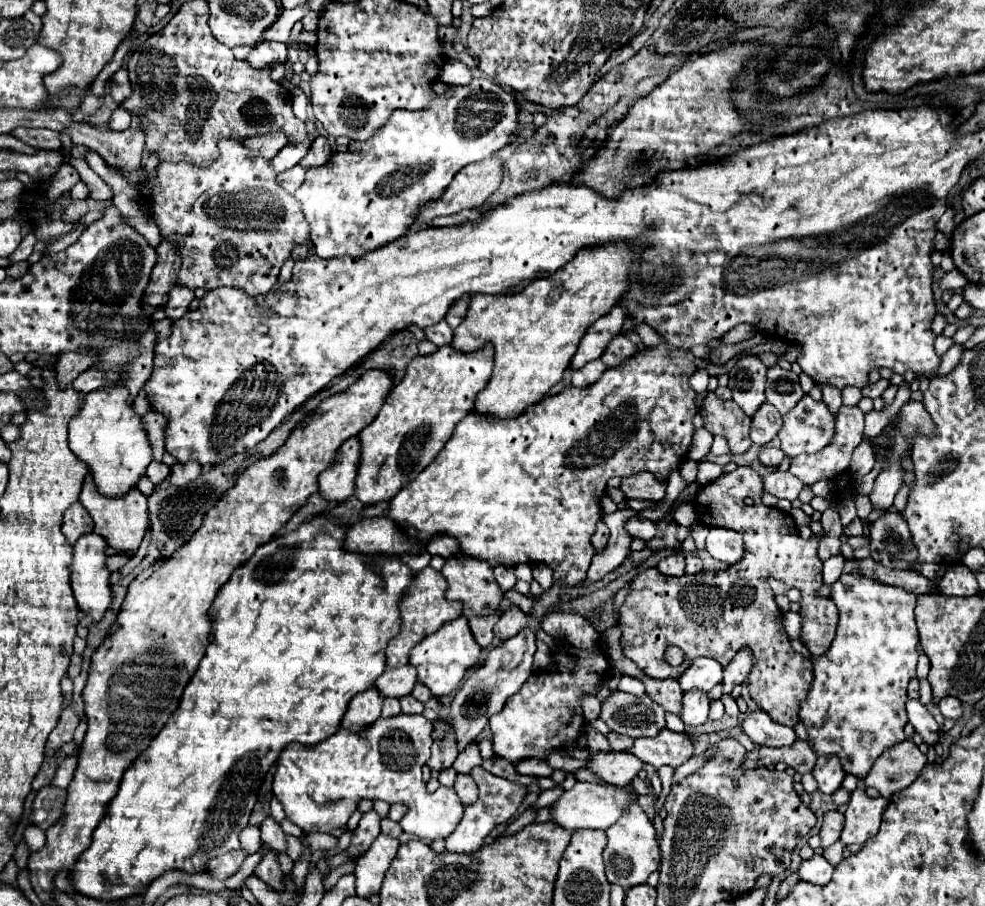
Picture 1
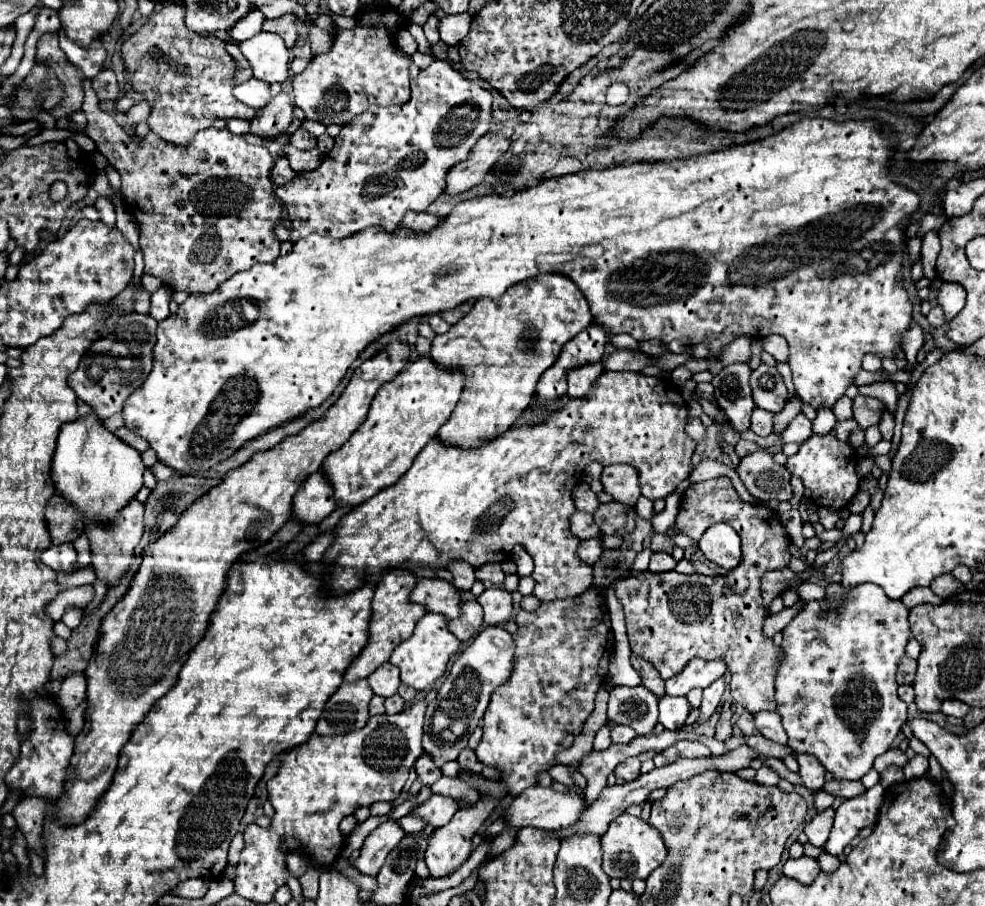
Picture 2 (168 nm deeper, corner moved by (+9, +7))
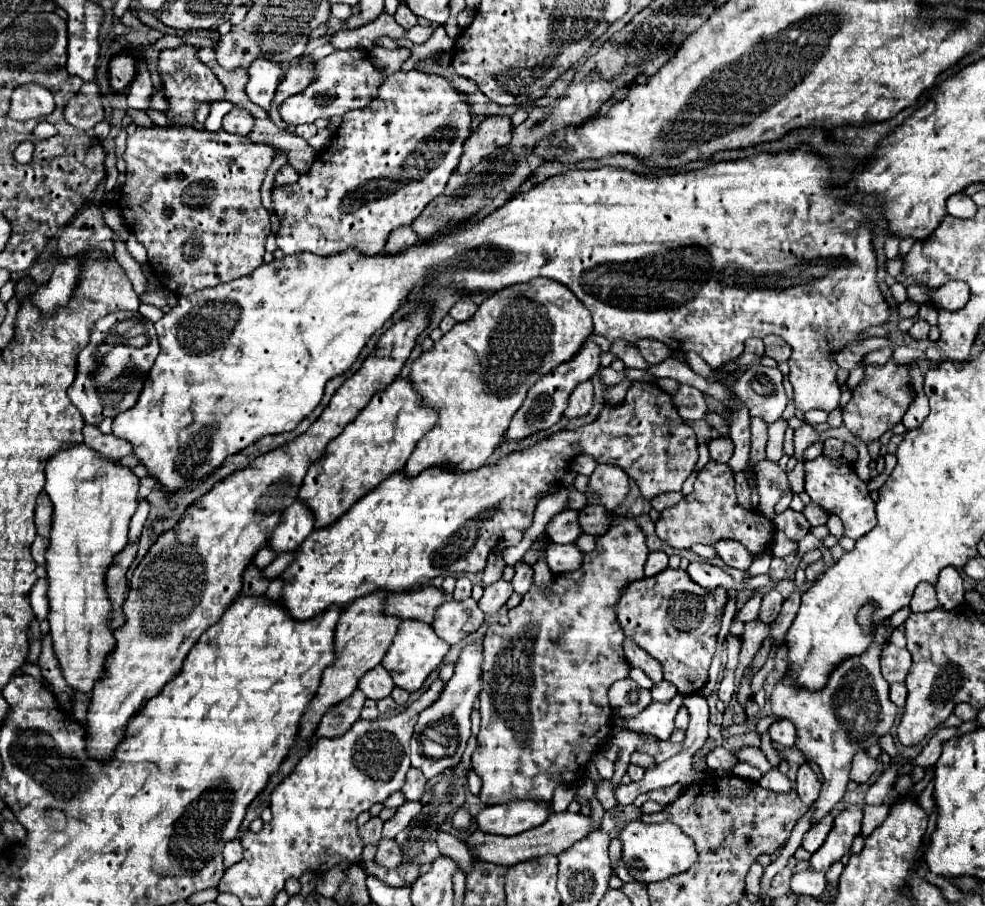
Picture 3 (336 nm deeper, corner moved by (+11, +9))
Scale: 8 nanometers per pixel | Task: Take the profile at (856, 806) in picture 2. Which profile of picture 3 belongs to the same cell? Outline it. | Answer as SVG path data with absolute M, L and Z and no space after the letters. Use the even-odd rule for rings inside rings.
M848 807L834 819L834 827L830 835L826 837L824 845L812 855L810 869L826 873L836 861L840 861L844 855L848 855L854 837L860 833L862 821L862 809L860 807Z

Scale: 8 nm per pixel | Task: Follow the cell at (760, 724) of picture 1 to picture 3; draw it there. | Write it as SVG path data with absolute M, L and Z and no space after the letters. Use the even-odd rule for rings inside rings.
M786 719L776 721L774 725L770 725L768 733L770 733L772 741L778 743L778 745L794 747L794 743L796 743L796 729L794 729L794 723L792 721L786 721Z

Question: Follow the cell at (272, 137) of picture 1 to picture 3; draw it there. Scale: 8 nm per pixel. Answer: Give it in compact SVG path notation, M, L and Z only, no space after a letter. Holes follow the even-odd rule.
M306 59L306 61L298 61L296 65L292 65L282 81L278 85L272 105L279 106L286 99L296 95L306 89L306 85L310 85L310 81L314 81L314 59Z

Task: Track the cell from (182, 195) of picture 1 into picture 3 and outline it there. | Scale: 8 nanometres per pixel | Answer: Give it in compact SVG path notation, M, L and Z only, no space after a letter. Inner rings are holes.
M172 125L172 127L138 127L134 135L128 137L128 147L124 153L124 161L128 165L126 169L126 183L122 185L120 191L120 209L122 209L122 217L128 225L130 231L134 231L136 239L146 247L148 251L148 263L154 269L154 273L158 275L160 283L172 291L174 295L190 295L198 289L204 287L212 287L212 285L220 285L220 283L228 283L234 281L238 277L244 277L248 273L252 273L258 265L262 265L262 257L264 257L264 241L270 233L270 217L268 211L264 209L262 201L260 201L260 187L264 181L264 175L268 171L268 167L272 165L274 159L274 151L270 149L270 145L264 143L254 143L248 137L242 135L232 135L224 129L210 133L206 129L198 129L194 125Z

